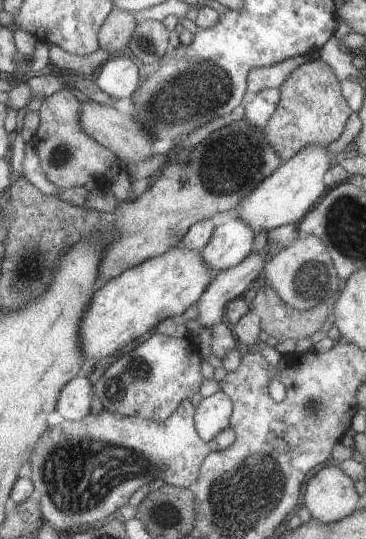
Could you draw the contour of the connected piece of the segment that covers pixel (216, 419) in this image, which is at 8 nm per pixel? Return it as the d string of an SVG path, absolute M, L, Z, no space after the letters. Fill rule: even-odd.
M223 391L203 398L195 417L198 434L210 442L218 433L230 427L232 411L232 399L229 399Z

